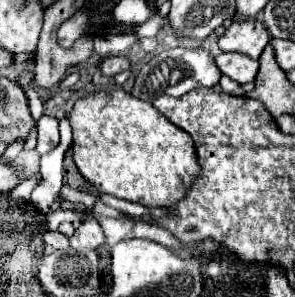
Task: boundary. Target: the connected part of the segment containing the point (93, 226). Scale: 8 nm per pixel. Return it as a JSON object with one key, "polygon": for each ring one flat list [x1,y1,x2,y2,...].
{"polygon":[[95,218,83,220,81,226,75,230,75,234,71,236,71,246,75,250,97,250,103,242,105,242,105,234,99,220]]}

